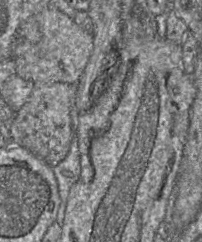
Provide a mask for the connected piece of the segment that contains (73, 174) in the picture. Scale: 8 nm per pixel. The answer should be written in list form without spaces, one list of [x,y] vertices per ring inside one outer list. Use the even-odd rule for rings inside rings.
[[[74,135],[72,138],[70,150],[67,156],[61,163],[53,167],[53,170],[58,183],[59,197],[61,202],[56,220],[57,223],[61,225],[69,191],[78,181],[81,173],[78,137],[76,135]]]

